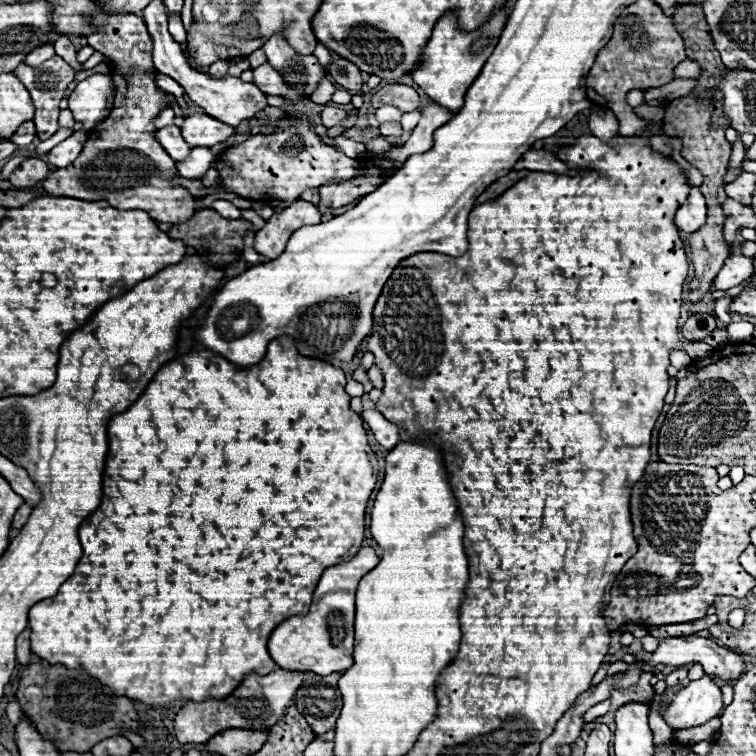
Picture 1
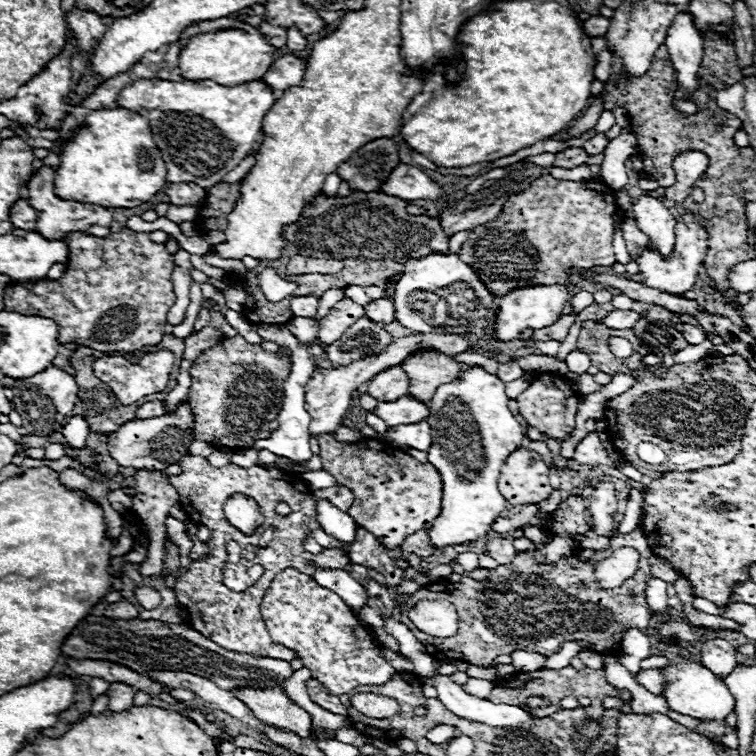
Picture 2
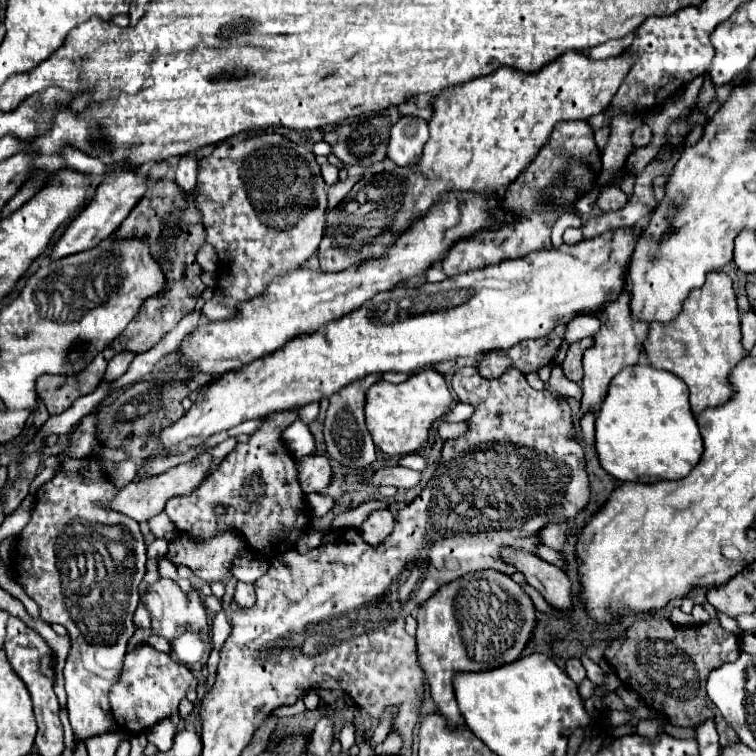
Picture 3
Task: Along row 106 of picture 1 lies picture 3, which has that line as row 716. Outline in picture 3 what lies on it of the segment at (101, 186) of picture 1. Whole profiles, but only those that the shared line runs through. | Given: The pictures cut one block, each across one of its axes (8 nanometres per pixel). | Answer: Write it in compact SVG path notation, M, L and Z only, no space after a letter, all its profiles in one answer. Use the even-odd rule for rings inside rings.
M140 644L126 654L122 676L108 694L114 722L120 730L128 734L146 732L162 718L176 714L178 704L182 702L186 692L196 686L198 686L198 680L192 676L192 672L184 664L174 662L168 654L156 652L148 644Z

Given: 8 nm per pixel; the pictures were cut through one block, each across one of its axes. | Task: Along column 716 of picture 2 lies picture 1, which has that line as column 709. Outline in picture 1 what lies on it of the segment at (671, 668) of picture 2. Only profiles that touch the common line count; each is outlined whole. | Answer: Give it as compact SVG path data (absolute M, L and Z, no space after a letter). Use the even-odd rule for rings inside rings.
M704 676L700 680L692 680L686 688L682 688L678 694L672 696L670 706L664 710L664 720L676 732L676 730L684 730L684 728L706 724L720 710L722 710L722 692L720 692L720 688L714 684L714 680L710 676Z

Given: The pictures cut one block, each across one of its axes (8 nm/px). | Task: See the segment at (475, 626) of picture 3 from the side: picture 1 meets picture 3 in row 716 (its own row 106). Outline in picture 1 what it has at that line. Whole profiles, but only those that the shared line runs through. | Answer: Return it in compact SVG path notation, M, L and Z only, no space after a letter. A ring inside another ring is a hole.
M506 6L500 8L498 12L494 12L484 26L472 30L472 32L464 32L458 28L458 20L454 12L444 14L436 26L434 32L428 40L428 44L424 46L420 60L418 60L418 68L412 72L412 80L432 98L436 100L440 106L446 106L448 110L458 112L464 106L464 96L466 90L472 86L472 82L478 78L478 74L482 72L488 56L492 54L492 50L496 48L500 34L504 30L504 24L508 22L508 10Z

